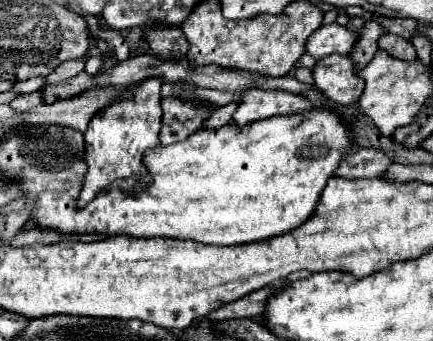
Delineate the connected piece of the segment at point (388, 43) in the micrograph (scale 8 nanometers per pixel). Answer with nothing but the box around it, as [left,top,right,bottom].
[379,35,417,61]

